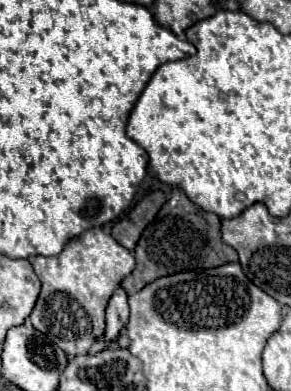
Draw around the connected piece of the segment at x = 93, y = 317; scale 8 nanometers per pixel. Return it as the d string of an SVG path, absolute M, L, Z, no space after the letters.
M93 227L69 241L57 257L31 257L31 265L43 289L29 321L69 357L87 353L93 341L105 331L105 307L113 291L135 269L133 255L109 233Z

